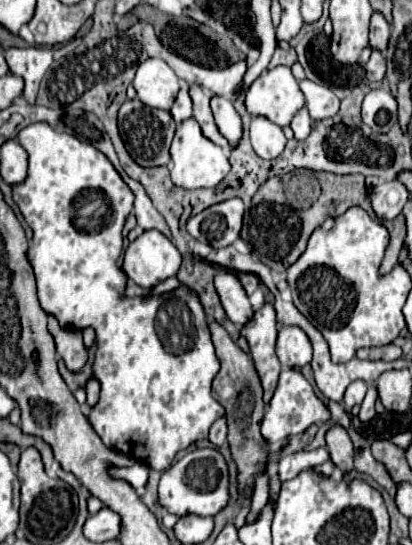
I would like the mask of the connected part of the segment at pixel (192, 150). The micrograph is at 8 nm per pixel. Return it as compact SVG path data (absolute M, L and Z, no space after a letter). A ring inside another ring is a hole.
M189 118L187 122L177 126L173 144L171 144L171 180L181 188L213 188L217 186L227 172L231 170L227 154L223 148L215 146L211 140L203 138L199 124Z

